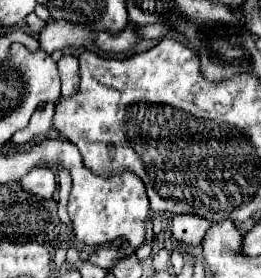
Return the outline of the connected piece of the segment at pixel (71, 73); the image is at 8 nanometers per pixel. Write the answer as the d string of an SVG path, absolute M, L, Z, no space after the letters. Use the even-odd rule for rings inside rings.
M65 54L59 62L59 74L61 74L61 96L71 96L79 88L79 64L77 58L71 54Z

